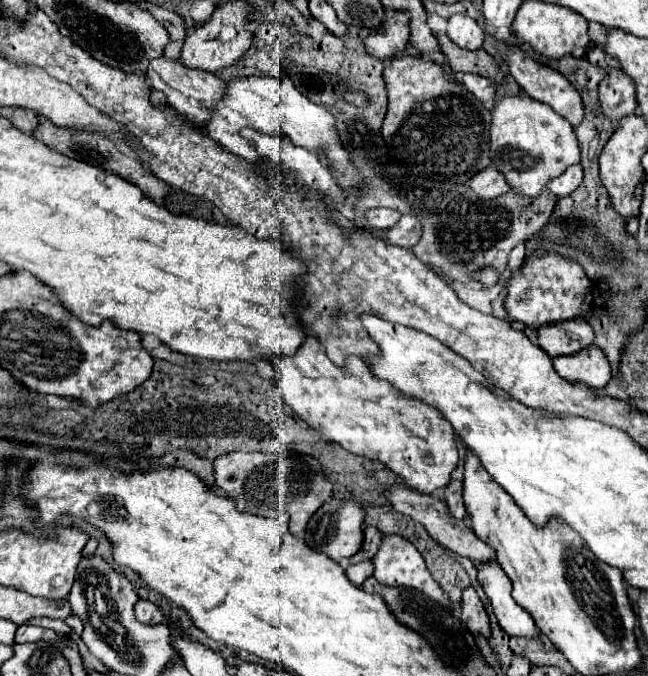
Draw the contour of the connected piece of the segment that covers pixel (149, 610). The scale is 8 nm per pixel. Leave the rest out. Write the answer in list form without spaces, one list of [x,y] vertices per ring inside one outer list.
[[[139,599],[135,605],[135,617],[137,621],[145,623],[145,625],[157,625],[163,623],[163,613],[159,611],[159,607],[155,607],[151,601]]]

